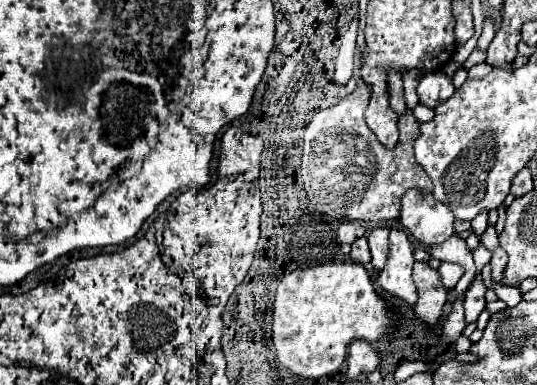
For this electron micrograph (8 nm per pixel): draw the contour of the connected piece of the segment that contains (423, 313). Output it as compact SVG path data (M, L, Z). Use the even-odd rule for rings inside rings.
M415 262L413 280L419 294L415 312L429 328L433 328L443 314L443 306L447 302L447 288L441 284L439 270L431 268L427 262Z

